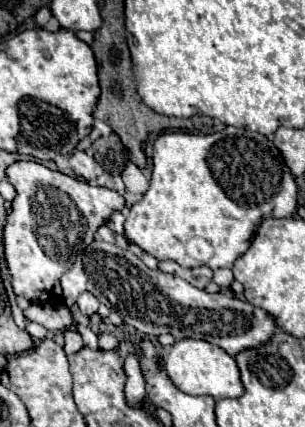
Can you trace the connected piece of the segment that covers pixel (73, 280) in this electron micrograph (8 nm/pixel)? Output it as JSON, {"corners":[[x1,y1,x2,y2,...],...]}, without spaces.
{"corners":[[94,239,84,253,76,257,60,283,66,305,74,305,80,293,90,291,100,303,118,313,124,323,132,325,142,335,158,337,170,333,176,339,206,339,208,343,222,347,232,357,242,349,266,345,266,341,276,333,276,319,264,309,222,293,210,295,180,277,162,273,160,269,148,269,132,251,120,249,102,239]]}

